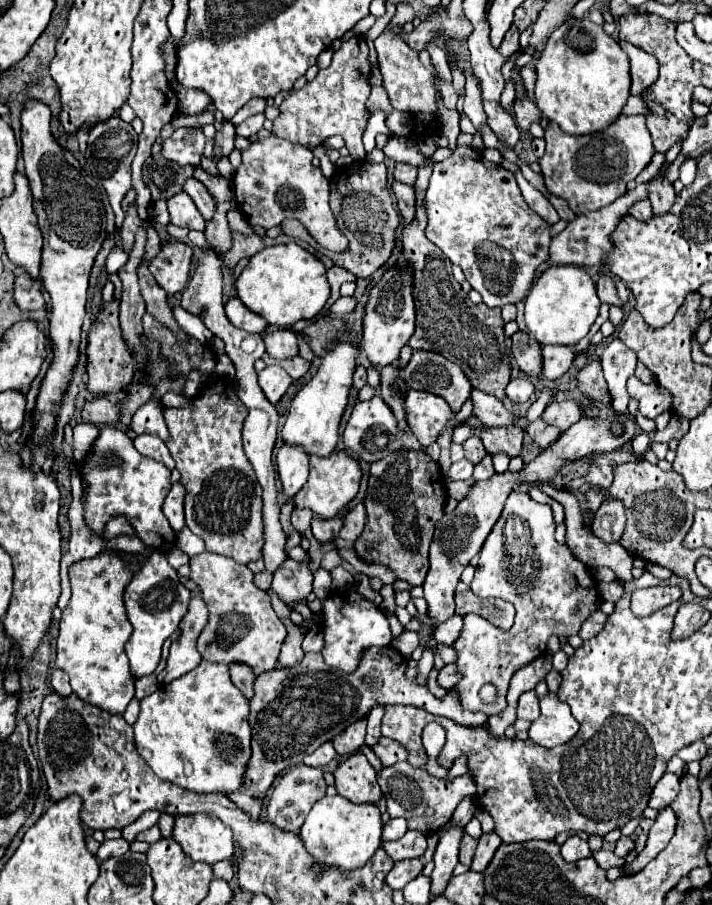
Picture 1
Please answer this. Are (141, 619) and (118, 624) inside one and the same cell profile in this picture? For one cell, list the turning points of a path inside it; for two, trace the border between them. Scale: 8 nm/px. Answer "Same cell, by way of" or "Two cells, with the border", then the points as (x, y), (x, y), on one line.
Two cells, with the border (132, 581), (129, 586), (126, 586), (124, 594), (126, 612), (133, 626), (130, 640), (125, 645), (129, 663)

